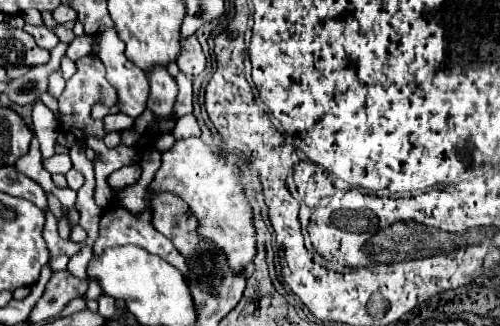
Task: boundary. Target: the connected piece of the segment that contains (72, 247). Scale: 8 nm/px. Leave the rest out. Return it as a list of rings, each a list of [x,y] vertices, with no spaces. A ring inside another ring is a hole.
[[[51,211],[45,213],[45,231],[43,231],[43,239],[47,241],[47,247],[49,247],[49,255],[51,257],[59,257],[59,255],[67,255],[67,257],[73,257],[75,253],[79,253],[83,249],[83,245],[77,245],[73,241],[65,241],[59,237],[57,233],[57,219],[53,217]]]

